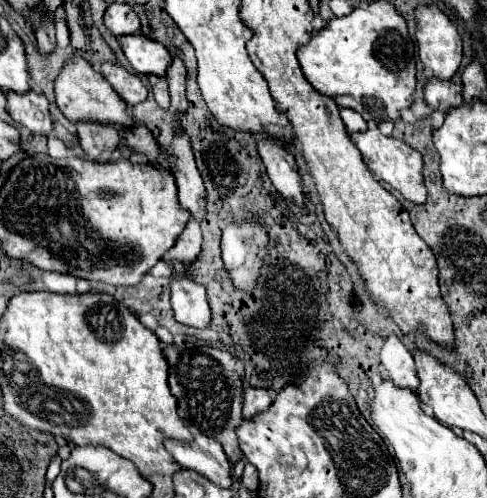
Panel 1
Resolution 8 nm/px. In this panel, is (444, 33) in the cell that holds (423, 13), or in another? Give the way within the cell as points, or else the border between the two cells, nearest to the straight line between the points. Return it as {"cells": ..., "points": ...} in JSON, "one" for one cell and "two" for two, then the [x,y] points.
{"cells":"one","points":[[434,22]]}

